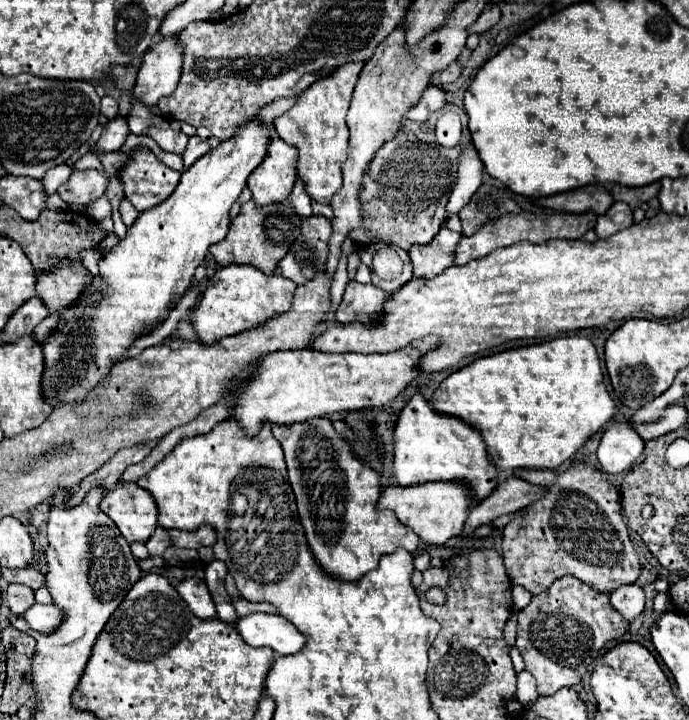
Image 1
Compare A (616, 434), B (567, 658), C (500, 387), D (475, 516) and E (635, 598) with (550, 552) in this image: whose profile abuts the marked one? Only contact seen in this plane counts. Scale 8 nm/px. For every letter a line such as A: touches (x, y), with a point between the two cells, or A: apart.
A: touches (603, 471)
B: touches (575, 578)
C: touches (534, 469)
D: touches (531, 484)
E: touches (620, 586)

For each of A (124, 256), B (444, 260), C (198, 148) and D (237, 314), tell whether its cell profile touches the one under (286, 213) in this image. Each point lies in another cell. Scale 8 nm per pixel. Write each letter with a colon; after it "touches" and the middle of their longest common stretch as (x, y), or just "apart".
A: touches (221, 239)
B: apart
C: apart
D: touches (250, 265)

